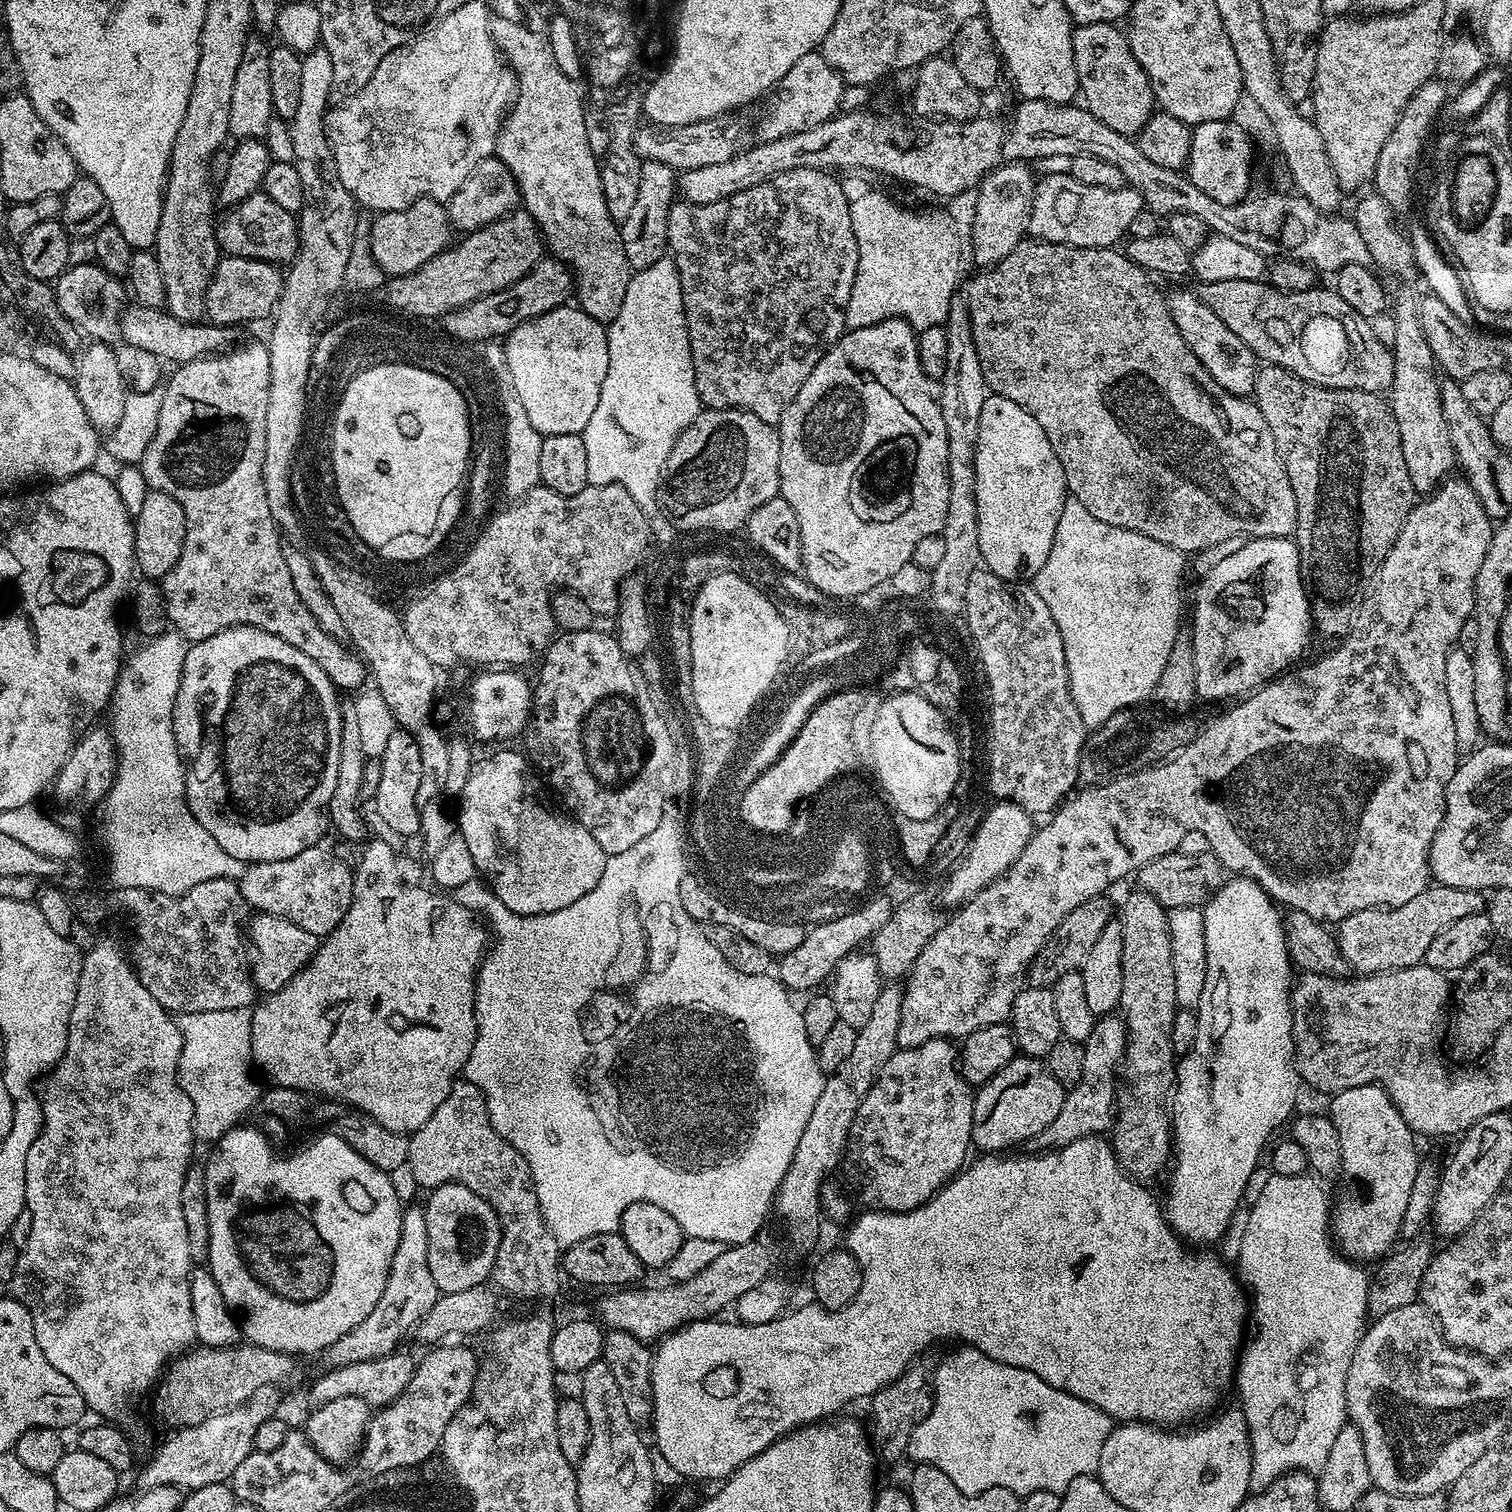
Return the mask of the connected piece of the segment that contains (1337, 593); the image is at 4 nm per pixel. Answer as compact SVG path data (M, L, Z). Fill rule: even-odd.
M1264 364L1257 371L1254 399L1274 434L1276 449L1278 454L1284 458L1284 469L1290 478L1290 486L1294 490L1294 502L1296 503L1294 539L1296 547L1300 550L1300 571L1305 585L1310 589L1313 597L1315 597L1314 595L1317 596L1317 600L1313 599L1310 604L1315 631L1319 635L1321 632L1324 636L1343 638L1352 629L1352 620L1356 617L1358 606L1369 591L1376 573L1380 571L1386 554L1390 554L1390 546L1394 546L1405 518L1408 517L1410 510L1418 502L1417 490L1410 482L1410 470L1406 470L1406 458L1402 458L1402 438L1398 430L1398 422L1392 413L1392 405L1383 395L1374 392L1358 390L1357 388L1323 388L1317 384L1311 384L1276 364Z

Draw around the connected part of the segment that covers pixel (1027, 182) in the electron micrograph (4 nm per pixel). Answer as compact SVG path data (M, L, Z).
M1004 162L994 167L975 189L976 209L972 212L972 260L977 269L993 268L1014 246L1025 239L1028 231L1028 215L1032 209L1032 196L1037 181L1027 163Z

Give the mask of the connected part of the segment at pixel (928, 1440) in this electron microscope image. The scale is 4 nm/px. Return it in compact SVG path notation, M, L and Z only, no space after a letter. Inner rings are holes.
M967 1346L957 1348L960 1349L953 1356L946 1357L937 1366L936 1372L934 1368L934 1399L932 1409L930 1410L930 1414L926 1414L926 1418L922 1418L922 1422L918 1422L918 1426L910 1438L910 1446L907 1451L907 1455L909 1457L913 1456L913 1461L916 1464L929 1464L938 1470L942 1470L942 1474L946 1474L946 1478L950 1478L950 1482L954 1482L954 1486L958 1486L958 1490L962 1490L962 1494L970 1494L971 1496L977 1496L991 1488L1010 1490L1021 1498L1038 1490L1050 1490L1051 1492L1062 1494L1070 1486L1070 1482L1074 1482L1074 1478L1099 1473L1102 1445L1105 1444L1106 1438L1112 1433L1114 1427L1112 1417L1108 1416L1102 1410L1098 1410L1098 1406L1094 1406L1090 1402L1082 1402L1082 1398L1074 1398L1070 1394L1066 1394L1062 1390L1050 1386L1042 1378L1038 1378L1038 1374L1034 1374L1030 1370L1022 1370L1021 1368L1015 1368L1009 1364L998 1362L994 1358L982 1354L976 1348Z

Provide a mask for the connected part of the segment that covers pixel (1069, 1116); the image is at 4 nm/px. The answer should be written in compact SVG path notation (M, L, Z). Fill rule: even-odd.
M1119 1015L1101 1016L1096 1021L1094 1030L1090 1030L1090 1038L1084 1040L1082 1054L1082 1078L1074 1088L1067 1089L1062 1110L1058 1110L1058 1118L1046 1126L1030 1141L1036 1150L1061 1148L1070 1142L1078 1142L1078 1138L1099 1136L1107 1133L1114 1123L1114 1109L1118 1104L1118 1069L1124 1059L1124 1051L1128 1045L1128 1030L1124 1027Z

